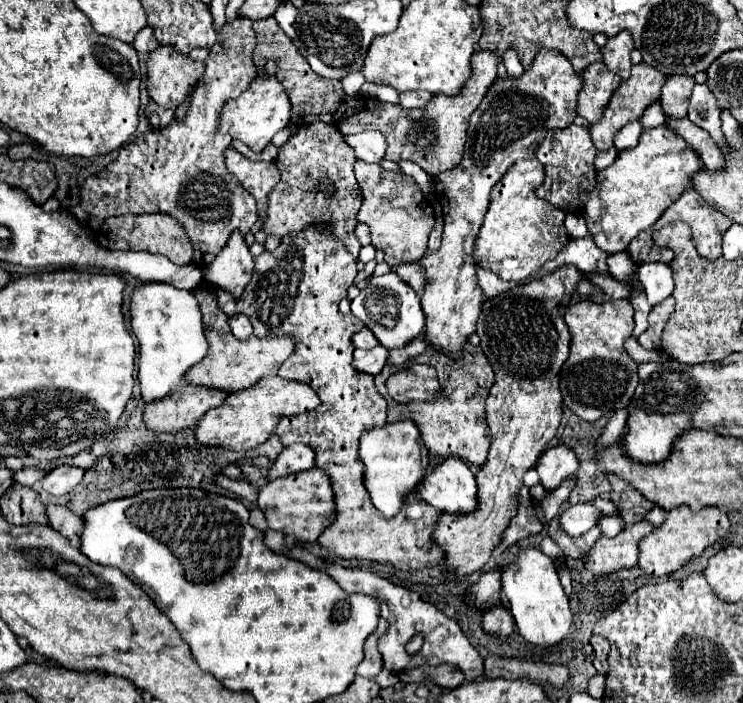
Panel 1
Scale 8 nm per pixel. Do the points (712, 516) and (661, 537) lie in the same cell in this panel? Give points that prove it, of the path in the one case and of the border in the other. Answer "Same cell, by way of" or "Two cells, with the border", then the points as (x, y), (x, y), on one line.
Same cell, by way of (686, 531)

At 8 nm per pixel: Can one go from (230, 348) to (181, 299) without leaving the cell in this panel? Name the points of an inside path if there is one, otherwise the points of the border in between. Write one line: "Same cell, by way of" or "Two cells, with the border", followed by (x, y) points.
Two cells, with the border (185, 381), (187, 371), (191, 367), (196, 366), (197, 363), (200, 363), (208, 355), (209, 350), (203, 314), (193, 292)

